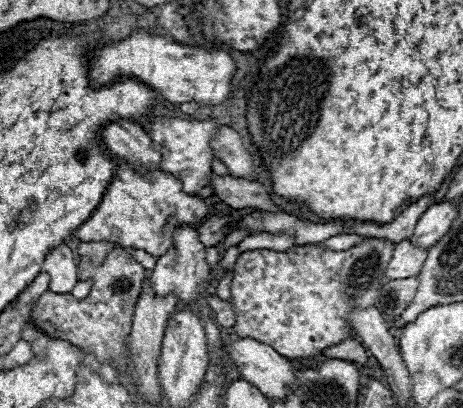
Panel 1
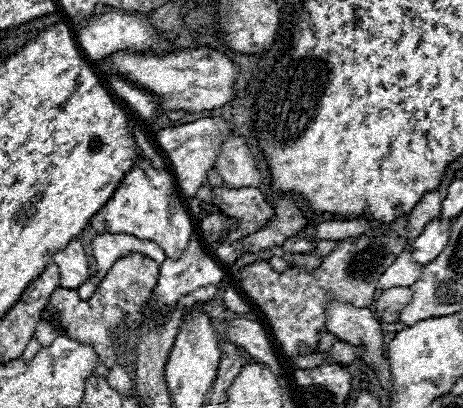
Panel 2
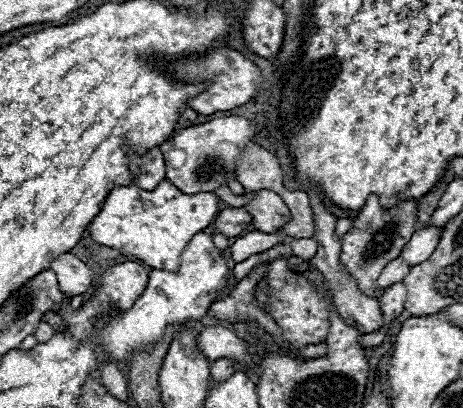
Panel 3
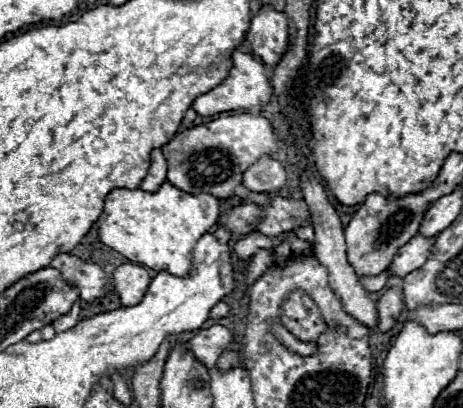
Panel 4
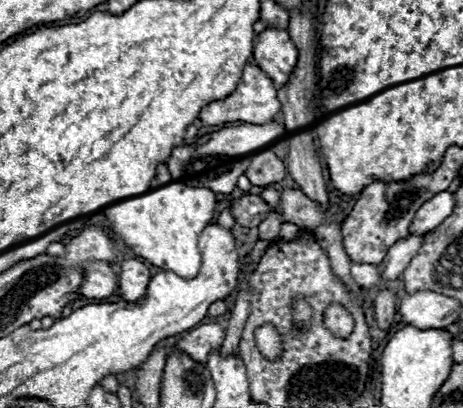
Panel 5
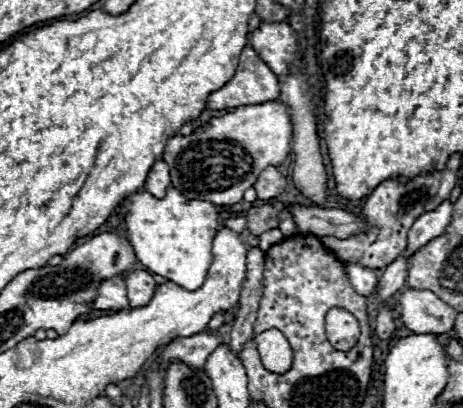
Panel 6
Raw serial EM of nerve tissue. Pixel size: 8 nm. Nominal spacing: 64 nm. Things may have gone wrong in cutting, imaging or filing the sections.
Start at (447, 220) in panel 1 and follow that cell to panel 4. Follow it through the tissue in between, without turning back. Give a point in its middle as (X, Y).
(409, 257)

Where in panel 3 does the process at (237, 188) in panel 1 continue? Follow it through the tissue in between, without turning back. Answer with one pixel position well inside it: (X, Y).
(269, 213)

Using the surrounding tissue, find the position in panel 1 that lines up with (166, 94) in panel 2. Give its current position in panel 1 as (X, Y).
(179, 90)

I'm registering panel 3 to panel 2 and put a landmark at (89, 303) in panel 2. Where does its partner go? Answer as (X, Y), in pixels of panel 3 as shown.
(82, 306)

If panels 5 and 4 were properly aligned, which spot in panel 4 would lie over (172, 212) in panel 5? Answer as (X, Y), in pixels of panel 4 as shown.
(175, 221)

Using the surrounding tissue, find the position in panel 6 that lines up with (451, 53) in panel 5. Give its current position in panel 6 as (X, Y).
(448, 44)

